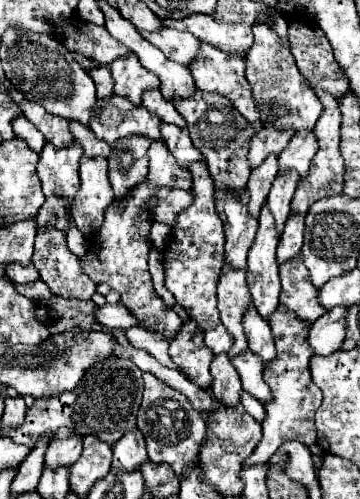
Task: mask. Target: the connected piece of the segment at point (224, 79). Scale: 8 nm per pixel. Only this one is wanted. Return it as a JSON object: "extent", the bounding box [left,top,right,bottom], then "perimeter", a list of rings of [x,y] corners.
{"extent":[189,44,263,132],"perimeter":[[[203,44],[203,60],[195,64],[195,68],[189,68],[195,76],[195,84],[199,84],[199,90],[221,94],[231,100],[231,104],[239,110],[239,114],[251,122],[253,130],[259,132],[263,126],[259,124],[259,112],[255,108],[255,102],[251,100],[251,86],[245,80],[245,58],[239,56],[227,56],[225,52],[219,52],[219,48],[211,48],[209,44]]]}

